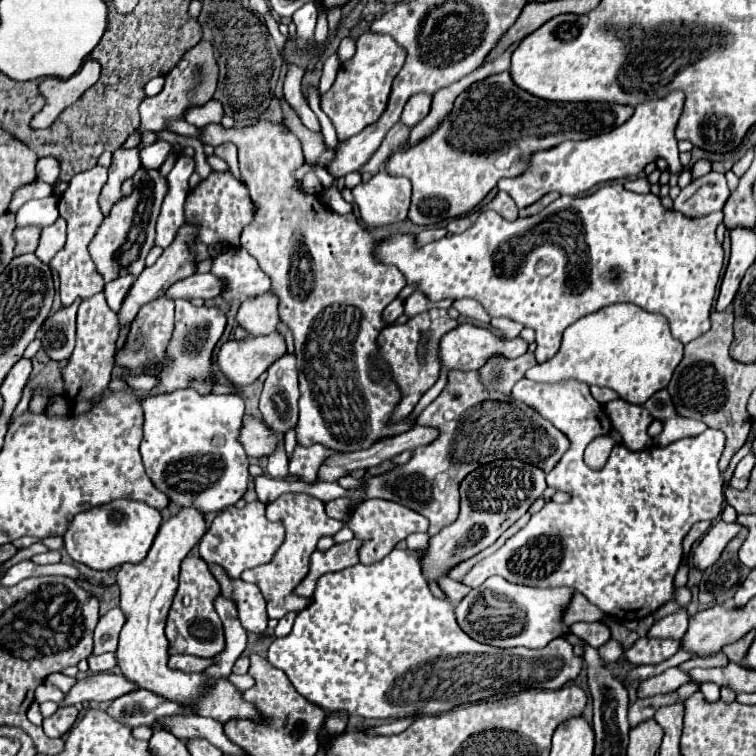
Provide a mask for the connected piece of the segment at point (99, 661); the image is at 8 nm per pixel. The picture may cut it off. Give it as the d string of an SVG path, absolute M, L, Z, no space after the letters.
M104 653L104 655L90 655L88 657L88 667L94 673L100 671L108 671L112 667L116 667L116 655L114 653Z

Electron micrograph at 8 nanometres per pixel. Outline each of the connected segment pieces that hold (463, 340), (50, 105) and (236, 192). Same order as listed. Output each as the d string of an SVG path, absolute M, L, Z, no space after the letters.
M460 324L454 331L446 333L440 341L440 359L442 359L442 373L440 373L440 379L438 383L424 395L424 399L418 401L416 409L412 411L409 417L415 420L422 409L436 399L436 395L444 389L446 385L446 375L450 369L462 369L462 371L478 370L482 367L489 358L493 355L500 355L500 357L506 357L506 359L516 359L520 355L524 355L528 351L528 343L522 339L522 337L514 337L514 339L504 339L504 337L496 337L489 329L482 327L474 327L470 324Z
M86 59L80 71L68 79L44 79L40 91L46 97L46 105L38 111L30 123L32 129L44 129L54 123L54 119L72 105L88 87L92 87L100 77L100 65L92 59Z
M212 173L208 179L204 179L186 199L186 219L196 223L198 229L198 241L204 245L226 241L232 247L240 245L240 233L242 229L252 223L252 203L248 189L244 183L240 183L232 173Z

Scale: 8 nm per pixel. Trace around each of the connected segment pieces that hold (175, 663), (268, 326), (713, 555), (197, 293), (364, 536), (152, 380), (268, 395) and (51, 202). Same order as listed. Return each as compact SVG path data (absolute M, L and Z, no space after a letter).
M172 655L170 657L170 667L186 671L186 673L204 671L208 665L212 665L212 659L202 659L202 657L192 657L192 655Z
M272 291L256 295L256 299L246 299L238 311L238 323L250 335L268 335L278 329L278 299Z
M724 521L714 523L710 527L710 531L702 537L698 547L694 549L694 553L692 553L692 565L698 571L704 571L712 563L716 563L716 559L720 557L720 553L728 545L728 541L734 539L740 529L742 527L738 523L724 523Z
M196 273L188 279L182 279L178 283L174 283L168 291L166 297L170 299L188 299L188 297L200 297L200 299L214 299L220 295L220 291L224 291L224 283L220 283L220 279L216 279L216 275L212 273Z
M384 499L364 501L356 509L356 513L348 521L348 525L352 527L354 535L364 541L364 545L362 545L362 563L376 563L376 561L384 559L410 533L428 531L428 519L426 517L422 517L420 513L416 513L416 511L404 507L404 505L398 505L394 501L384 501Z
M141 374L137 376L124 376L123 379L127 384L134 388L144 392L151 391L158 384L158 377L155 375Z
M284 355L268 367L260 397L260 411L268 427L286 435L298 423L298 373L296 357Z
M45 197L32 199L20 207L16 213L18 227L26 225L52 225L58 219L58 199Z

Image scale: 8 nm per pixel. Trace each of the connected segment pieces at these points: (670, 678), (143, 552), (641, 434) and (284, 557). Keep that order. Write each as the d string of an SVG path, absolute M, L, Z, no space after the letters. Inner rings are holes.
M672 667L672 669L664 671L664 673L656 675L656 677L644 679L640 683L640 687L638 687L638 697L650 697L650 695L656 695L656 693L672 693L684 683L690 683L688 671Z
M118 499L78 513L64 535L64 549L76 563L84 563L96 571L108 571L124 563L140 563L146 559L160 523L162 517L158 509L148 507L146 503Z
M616 399L606 403L604 409L606 409L606 415L610 417L612 427L620 431L622 443L630 451L642 451L644 447L652 445L652 439L648 437L646 429L654 421L654 417L644 407Z
M284 493L276 501L268 503L266 509L268 509L266 517L270 521L280 521L286 527L286 539L280 545L274 561L270 561L268 565L260 565L260 567L244 571L240 579L254 583L260 589L260 593L266 599L266 611L270 619L282 619L286 613L290 611L300 613L312 603L312 598L294 594L296 583L300 583L300 579L304 579L304 575L308 573L308 559L316 551L318 539L324 535L334 535L342 527L342 523L338 523L336 519L330 519L324 511L324 503L306 493Z

